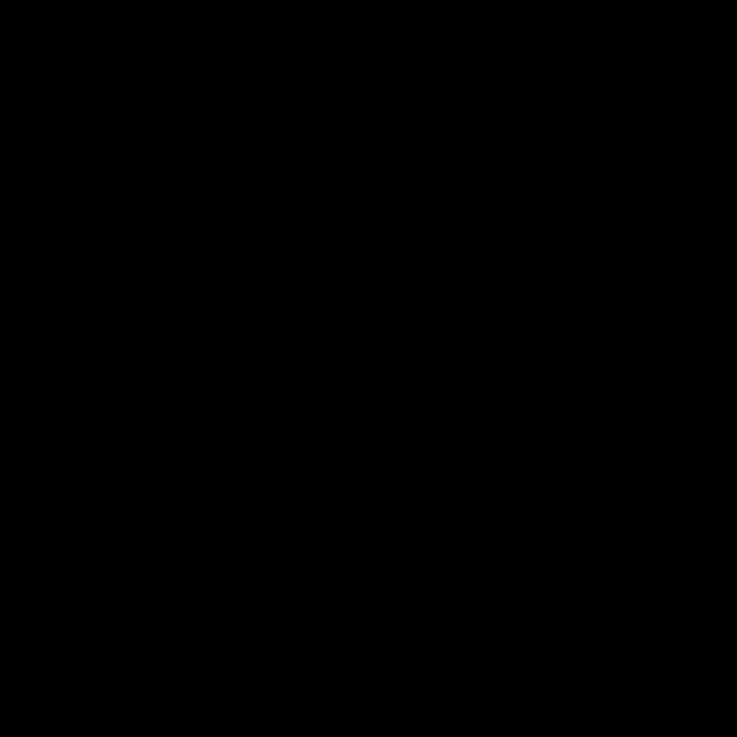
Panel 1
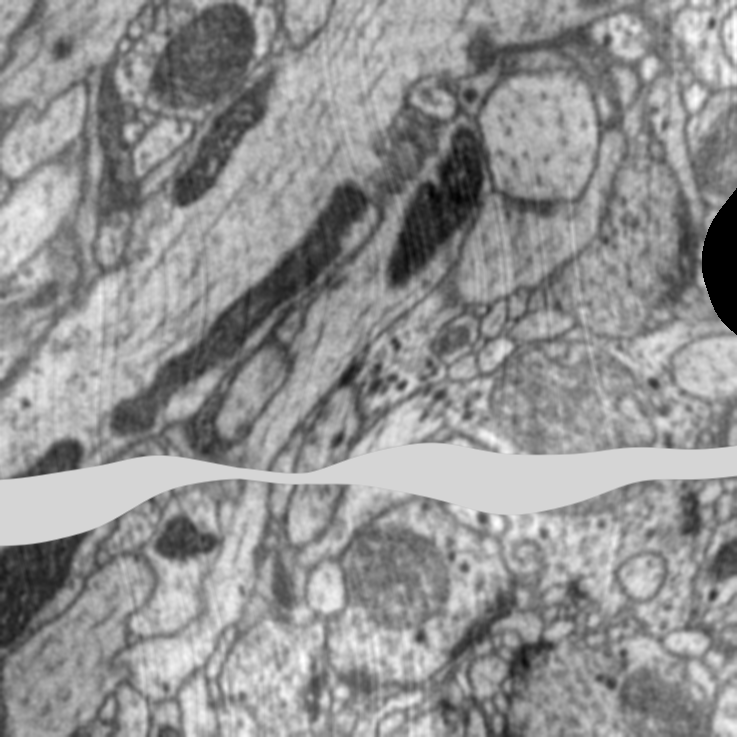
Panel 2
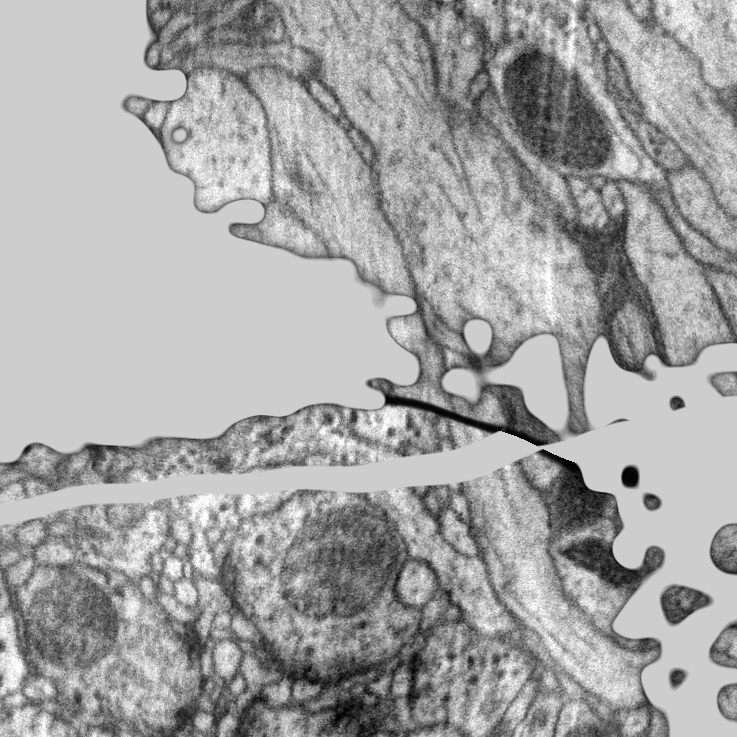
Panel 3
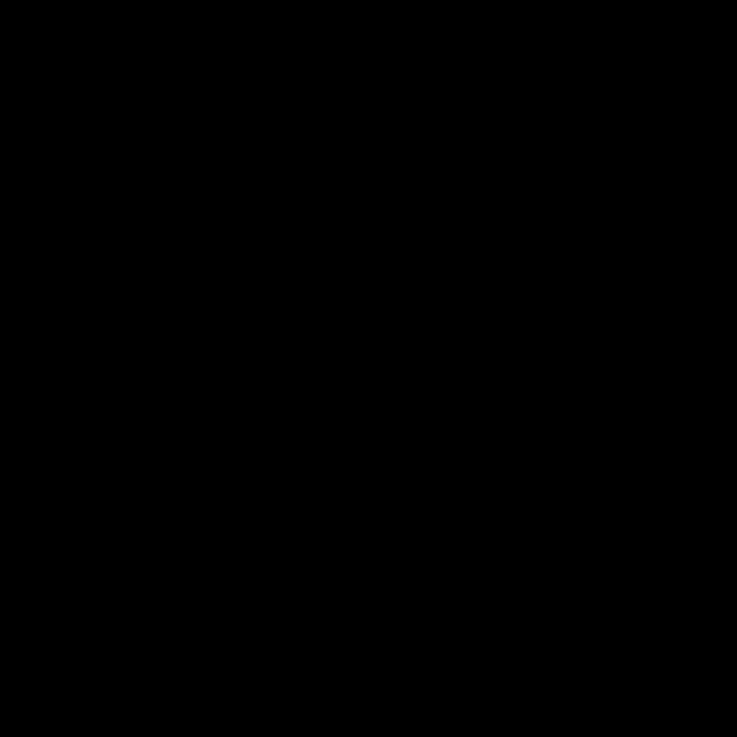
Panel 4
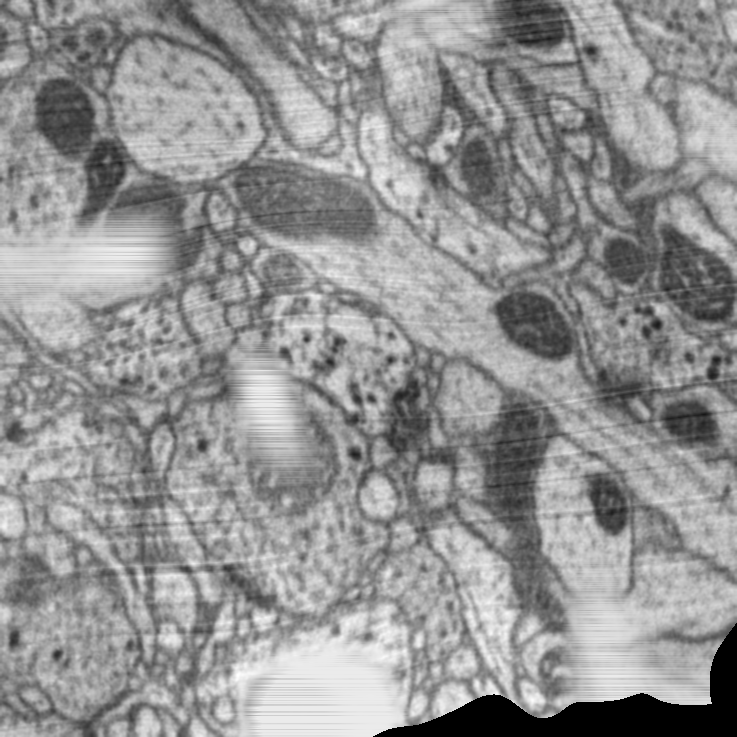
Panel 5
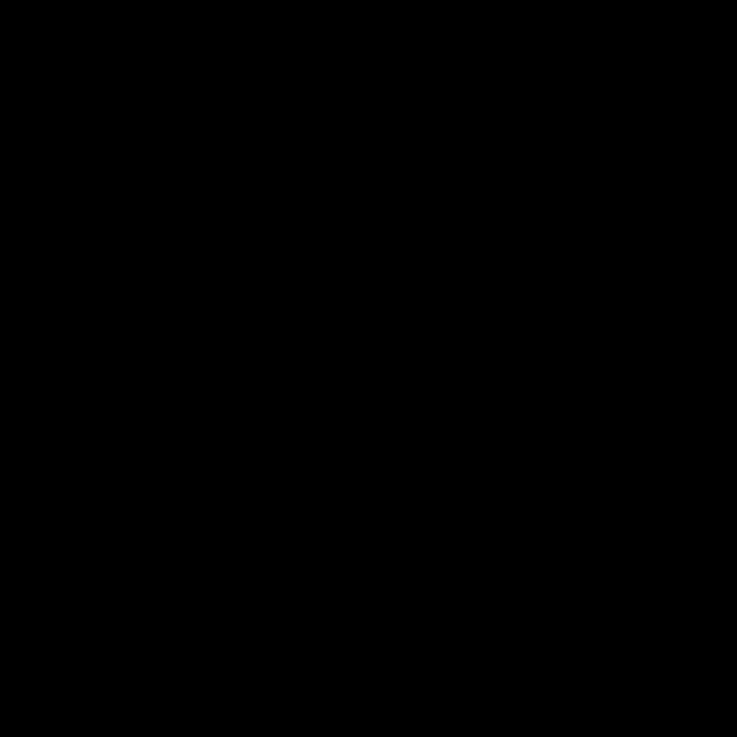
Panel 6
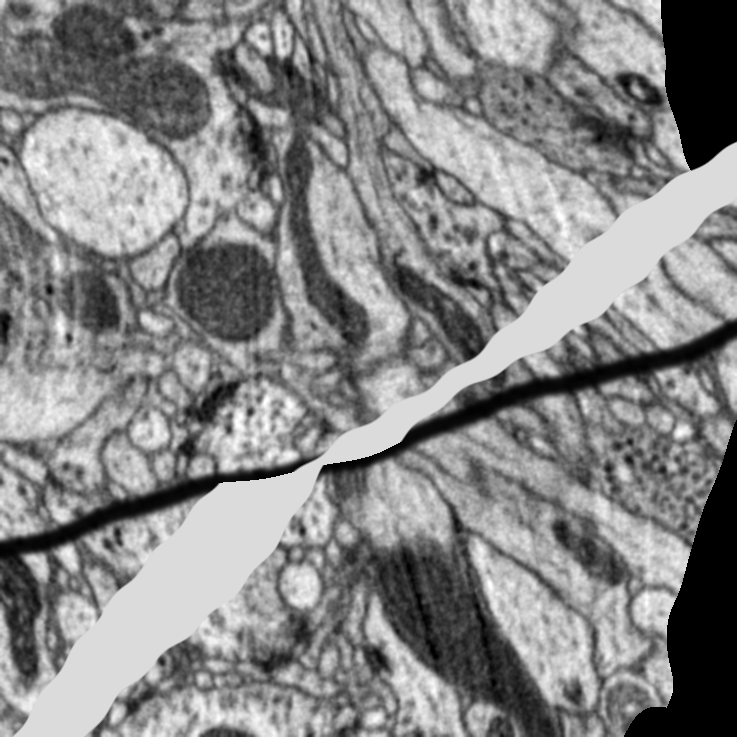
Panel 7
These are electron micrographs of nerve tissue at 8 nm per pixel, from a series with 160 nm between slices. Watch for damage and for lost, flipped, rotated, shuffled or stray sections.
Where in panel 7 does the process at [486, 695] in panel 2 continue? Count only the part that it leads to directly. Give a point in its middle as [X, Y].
[77, 620]

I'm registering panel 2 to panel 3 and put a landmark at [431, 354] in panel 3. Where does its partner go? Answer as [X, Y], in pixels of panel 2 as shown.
[313, 322]

